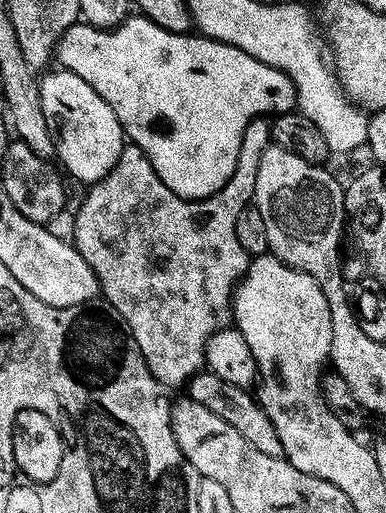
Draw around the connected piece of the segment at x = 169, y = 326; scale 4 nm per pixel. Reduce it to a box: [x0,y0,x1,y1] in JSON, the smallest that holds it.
[72,117,271,387]

